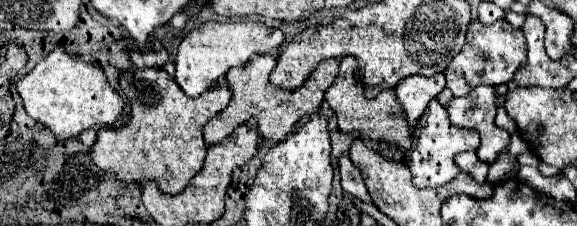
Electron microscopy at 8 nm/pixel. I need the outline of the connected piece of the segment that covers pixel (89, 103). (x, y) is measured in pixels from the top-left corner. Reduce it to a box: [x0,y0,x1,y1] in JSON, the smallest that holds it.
[17,48,123,140]

